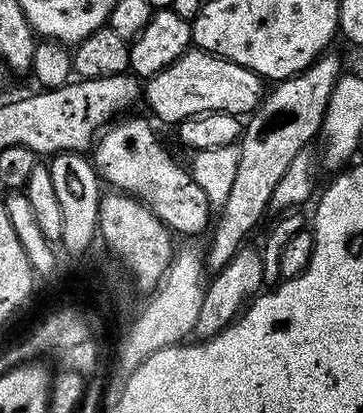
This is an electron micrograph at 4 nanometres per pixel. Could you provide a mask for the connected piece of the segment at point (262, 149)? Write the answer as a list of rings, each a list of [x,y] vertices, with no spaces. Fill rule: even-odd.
[[[332,50],[325,52],[310,66],[306,66],[306,70],[302,70],[285,80],[273,83],[270,91],[261,99],[260,107],[247,117],[242,128],[242,135],[238,141],[240,157],[238,158],[238,171],[232,175],[234,183],[230,186],[230,198],[226,198],[226,202],[219,209],[218,219],[207,237],[209,240],[208,256],[206,252],[206,268],[209,273],[215,274],[222,271],[223,267],[234,258],[236,252],[245,247],[247,240],[244,239],[259,226],[260,219],[266,216],[268,212],[268,203],[274,194],[274,186],[278,186],[282,174],[286,174],[290,162],[294,162],[294,157],[298,155],[298,150],[309,147],[313,143],[312,139],[315,136],[317,138],[318,133],[321,131],[327,103],[330,102],[335,82],[342,73],[340,60],[335,56],[334,52]]]

